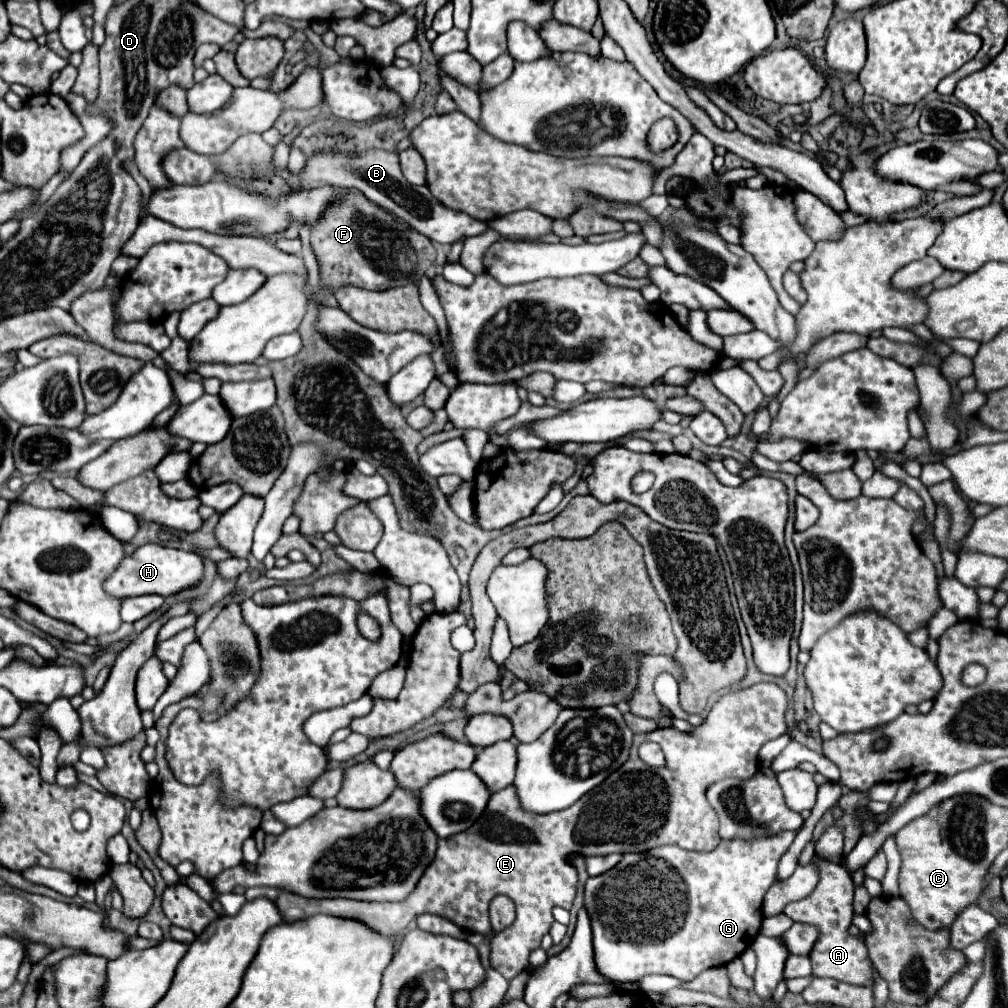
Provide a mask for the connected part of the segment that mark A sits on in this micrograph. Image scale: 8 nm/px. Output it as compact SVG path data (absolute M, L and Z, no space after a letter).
M818 856L812 858L816 870L818 870L818 886L814 892L804 898L788 904L784 908L784 914L788 914L796 922L808 922L820 928L820 938L816 940L810 960L812 960L812 974L814 976L830 976L848 984L862 984L872 986L872 964L868 958L868 950L864 946L862 938L854 938L848 934L848 926L852 924L854 916L854 882L848 870L844 870L840 864L832 864L828 860L820 860Z

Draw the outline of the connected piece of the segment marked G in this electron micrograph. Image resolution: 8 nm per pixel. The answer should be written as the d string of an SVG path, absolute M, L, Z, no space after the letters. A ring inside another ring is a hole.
M784 831L752 842L722 840L718 848L708 854L682 850L678 846L660 846L642 854L624 854L612 870L588 878L584 888L584 908L592 922L598 972L612 982L634 982L644 974L668 974L690 982L702 970L728 964L740 956L760 932L764 920L764 894L774 884L780 858L790 848L795 835L793 831ZM658 860L672 864L676 872L658 872Z

